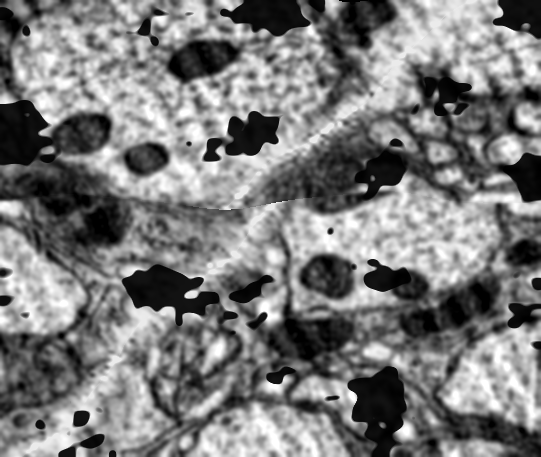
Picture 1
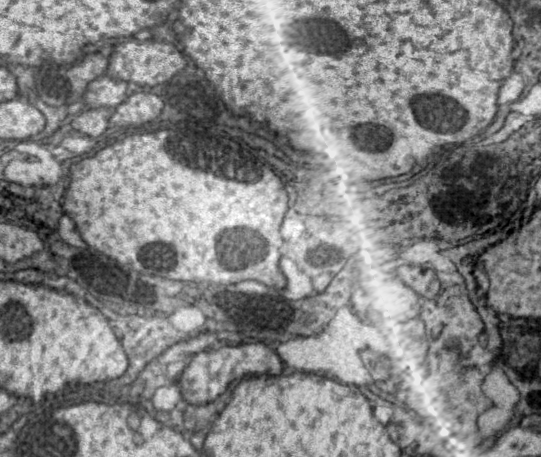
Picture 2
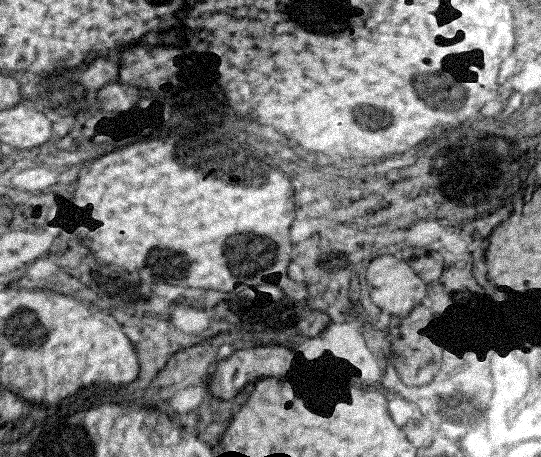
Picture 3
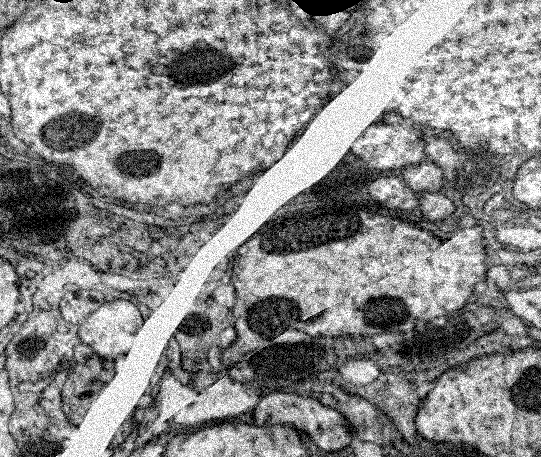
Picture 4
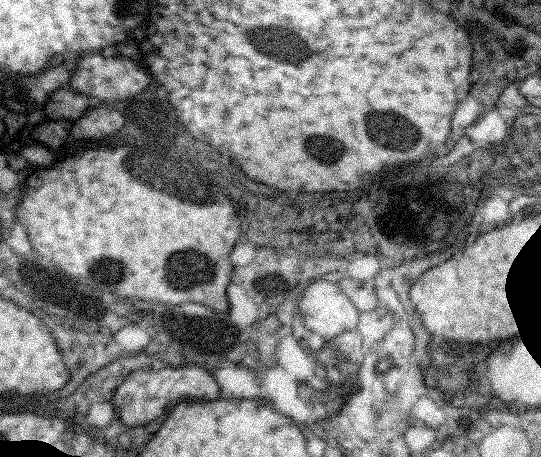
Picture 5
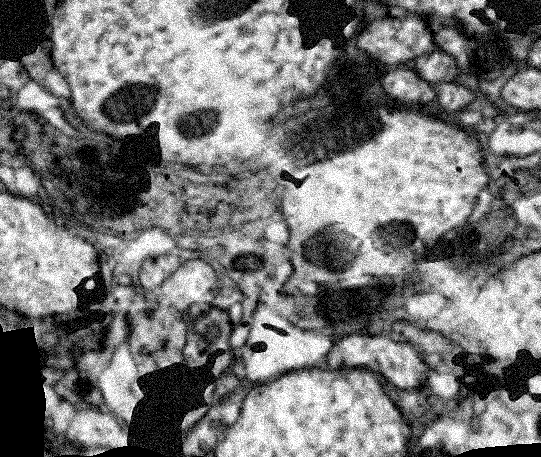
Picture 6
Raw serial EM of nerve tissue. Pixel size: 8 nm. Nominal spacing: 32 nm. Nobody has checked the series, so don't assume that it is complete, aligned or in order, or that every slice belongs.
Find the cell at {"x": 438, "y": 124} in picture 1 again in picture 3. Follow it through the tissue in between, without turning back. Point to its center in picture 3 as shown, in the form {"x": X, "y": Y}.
{"x": 115, "y": 99}

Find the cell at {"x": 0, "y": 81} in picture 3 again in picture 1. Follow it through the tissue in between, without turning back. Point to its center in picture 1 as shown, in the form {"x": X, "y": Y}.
{"x": 533, "y": 117}

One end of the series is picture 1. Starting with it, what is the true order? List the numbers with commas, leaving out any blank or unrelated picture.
1, 5, 2, 6, 4, 3

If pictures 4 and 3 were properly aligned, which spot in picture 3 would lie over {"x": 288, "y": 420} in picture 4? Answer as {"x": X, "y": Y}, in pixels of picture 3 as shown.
{"x": 264, "y": 373}

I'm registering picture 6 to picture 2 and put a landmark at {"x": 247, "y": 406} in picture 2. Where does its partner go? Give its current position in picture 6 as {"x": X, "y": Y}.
{"x": 366, "y": 399}

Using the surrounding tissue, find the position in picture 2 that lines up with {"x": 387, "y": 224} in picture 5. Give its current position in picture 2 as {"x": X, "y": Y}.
{"x": 441, "y": 207}

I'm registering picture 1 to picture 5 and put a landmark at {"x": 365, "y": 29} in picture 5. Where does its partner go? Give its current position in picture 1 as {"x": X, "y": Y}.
{"x": 118, "y": 35}

